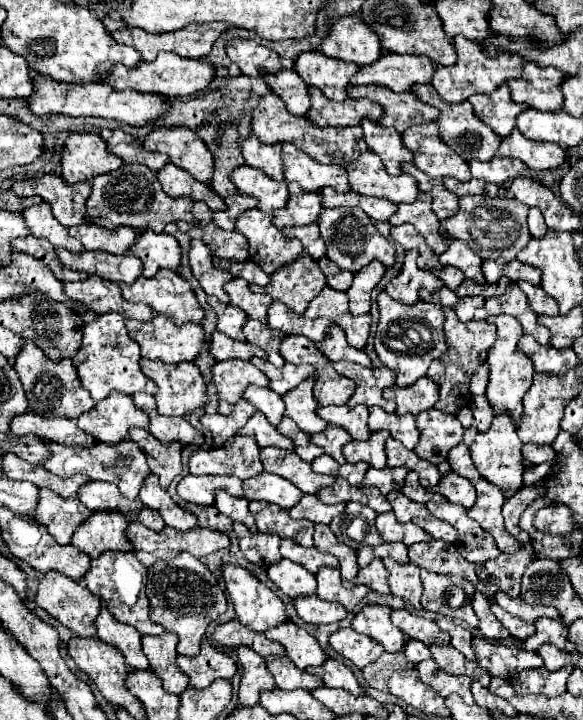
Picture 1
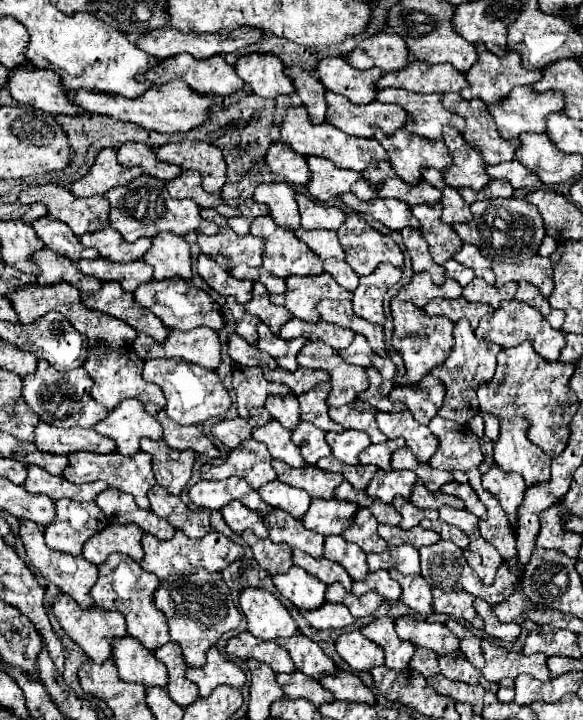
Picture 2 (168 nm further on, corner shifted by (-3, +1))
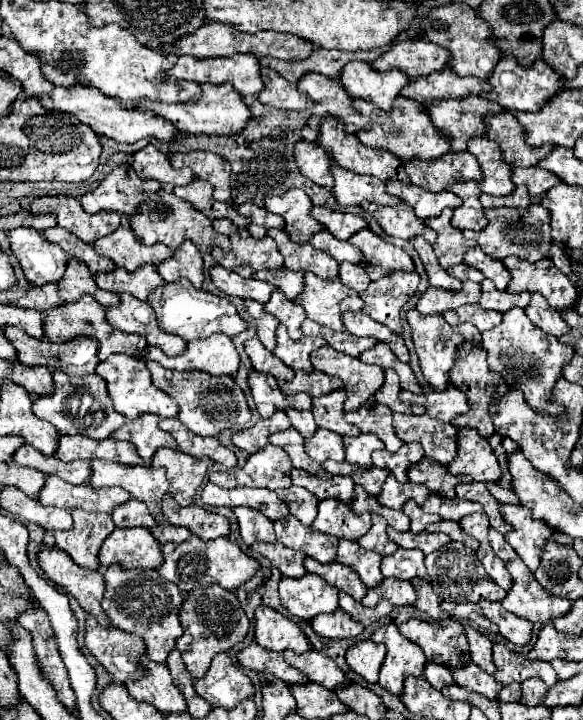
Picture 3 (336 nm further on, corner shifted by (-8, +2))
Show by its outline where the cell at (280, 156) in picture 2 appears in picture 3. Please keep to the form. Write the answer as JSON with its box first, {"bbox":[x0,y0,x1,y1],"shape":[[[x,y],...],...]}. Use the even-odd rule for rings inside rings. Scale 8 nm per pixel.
{"bbox":[296,140,334,188],"shape":[[[302,140],[296,144],[296,164],[300,172],[322,188],[334,186],[332,174],[330,174],[330,168],[334,166],[334,162],[330,156],[332,154],[328,154],[328,150],[324,150],[322,146],[316,146],[316,142]]]}

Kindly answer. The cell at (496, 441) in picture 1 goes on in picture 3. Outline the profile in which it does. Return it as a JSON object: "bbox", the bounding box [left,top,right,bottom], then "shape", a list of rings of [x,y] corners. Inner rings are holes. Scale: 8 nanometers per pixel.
{"bbox":[500,506,550,572],"shape":[[[500,506],[504,518],[514,526],[514,532],[506,534],[506,542],[514,548],[514,552],[524,560],[524,564],[534,572],[540,564],[540,552],[548,542],[550,528],[544,522],[534,520],[532,512],[526,506]]]}

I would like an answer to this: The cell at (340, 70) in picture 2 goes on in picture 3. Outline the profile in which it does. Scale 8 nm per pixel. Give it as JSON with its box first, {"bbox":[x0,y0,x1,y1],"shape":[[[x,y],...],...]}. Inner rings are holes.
{"bbox":[340,62,410,110],"shape":[[[348,62],[340,80],[352,98],[368,100],[382,110],[392,110],[400,90],[410,84],[410,78],[404,72],[376,72],[366,62]]]}

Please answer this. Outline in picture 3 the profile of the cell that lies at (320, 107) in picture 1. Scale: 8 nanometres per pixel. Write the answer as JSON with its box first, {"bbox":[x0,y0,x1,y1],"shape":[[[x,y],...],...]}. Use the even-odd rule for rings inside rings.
{"bbox":[352,96,452,162],"shape":[[[404,96],[396,98],[396,104],[390,112],[384,112],[380,110],[378,106],[372,106],[364,100],[354,100],[352,102],[354,108],[362,114],[368,114],[372,118],[372,128],[370,130],[364,130],[364,132],[358,132],[358,138],[364,146],[368,148],[378,148],[378,150],[390,150],[392,154],[396,154],[400,160],[422,160],[422,162],[428,162],[428,160],[436,160],[444,154],[448,154],[452,148],[452,138],[446,136],[444,132],[440,132],[434,122],[430,120],[430,114],[428,110],[418,104],[416,100],[408,100]]]}

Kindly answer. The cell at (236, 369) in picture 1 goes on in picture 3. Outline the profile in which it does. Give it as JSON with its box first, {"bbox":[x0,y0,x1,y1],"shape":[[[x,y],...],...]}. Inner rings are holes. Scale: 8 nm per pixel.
{"bbox":[248,372,312,418],"shape":[[[252,372],[248,378],[250,390],[252,390],[252,398],[256,402],[256,410],[260,412],[262,418],[270,418],[274,414],[274,410],[282,410],[282,408],[293,407],[299,410],[310,410],[312,408],[312,398],[305,392],[295,395],[296,398],[284,396],[278,388],[276,378],[260,374],[260,372]]]}

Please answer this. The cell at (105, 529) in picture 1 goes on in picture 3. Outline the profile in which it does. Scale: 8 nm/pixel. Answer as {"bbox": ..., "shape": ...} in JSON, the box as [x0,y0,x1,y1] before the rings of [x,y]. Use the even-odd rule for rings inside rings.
{"bbox":[100,528,164,570],"shape":[[[114,528],[100,548],[100,568],[106,570],[110,564],[124,568],[158,568],[164,556],[160,544],[152,538],[146,528]]]}

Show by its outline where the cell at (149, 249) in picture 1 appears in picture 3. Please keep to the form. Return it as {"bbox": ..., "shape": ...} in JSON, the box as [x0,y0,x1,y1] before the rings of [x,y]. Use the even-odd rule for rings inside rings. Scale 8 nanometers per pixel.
{"bbox":[158,242,204,288],"shape":[[[184,242],[170,260],[164,260],[162,264],[158,264],[158,272],[166,282],[188,278],[196,288],[202,288],[204,284],[202,254],[192,242]]]}

